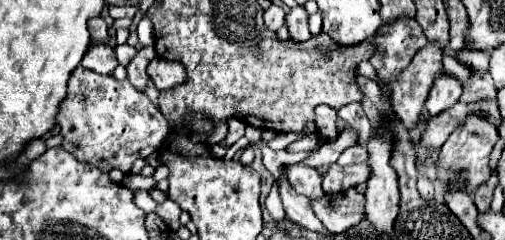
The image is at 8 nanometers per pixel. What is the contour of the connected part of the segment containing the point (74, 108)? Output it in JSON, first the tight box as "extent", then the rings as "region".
{"extent":[57,67,171,173],"region":[[[77,67],[69,77],[69,93],[57,115],[57,125],[61,127],[63,147],[79,161],[91,163],[105,173],[109,169],[129,173],[133,161],[155,153],[171,131],[161,111],[127,79],[117,81],[111,75],[97,75],[83,67]]]}

